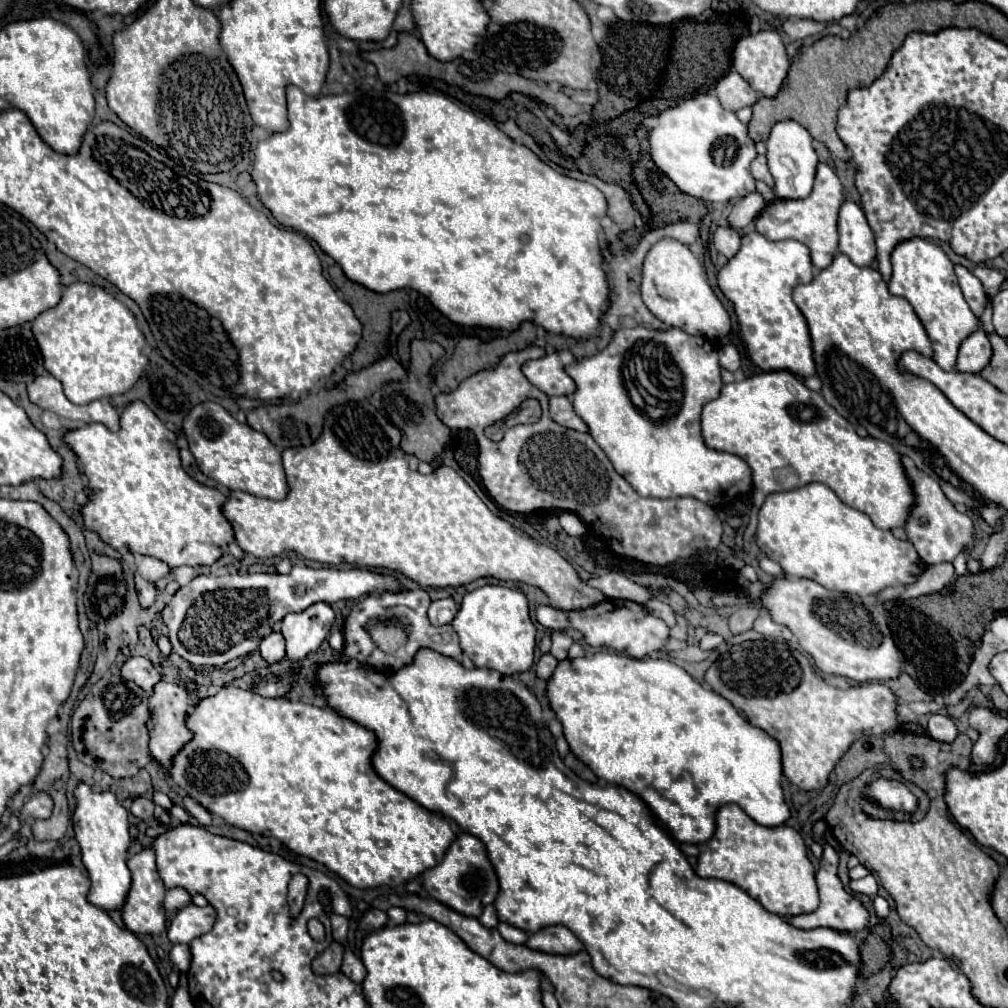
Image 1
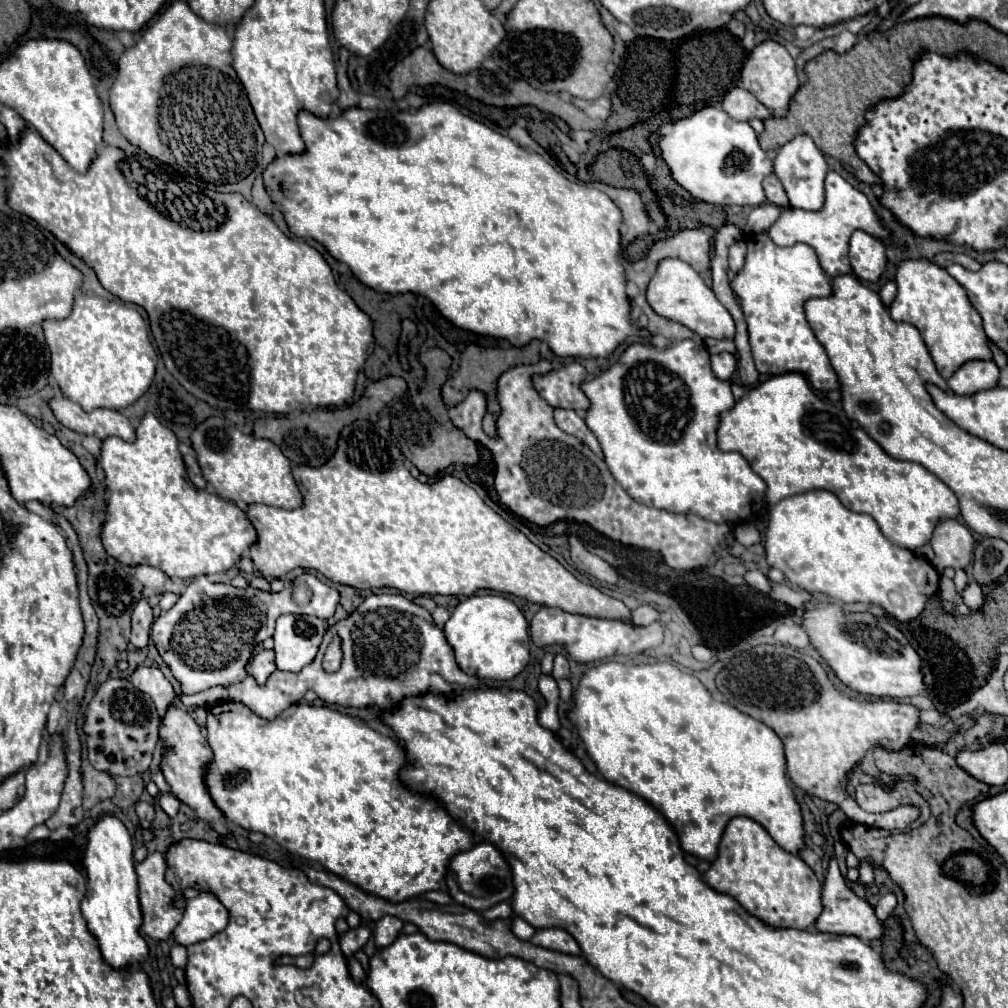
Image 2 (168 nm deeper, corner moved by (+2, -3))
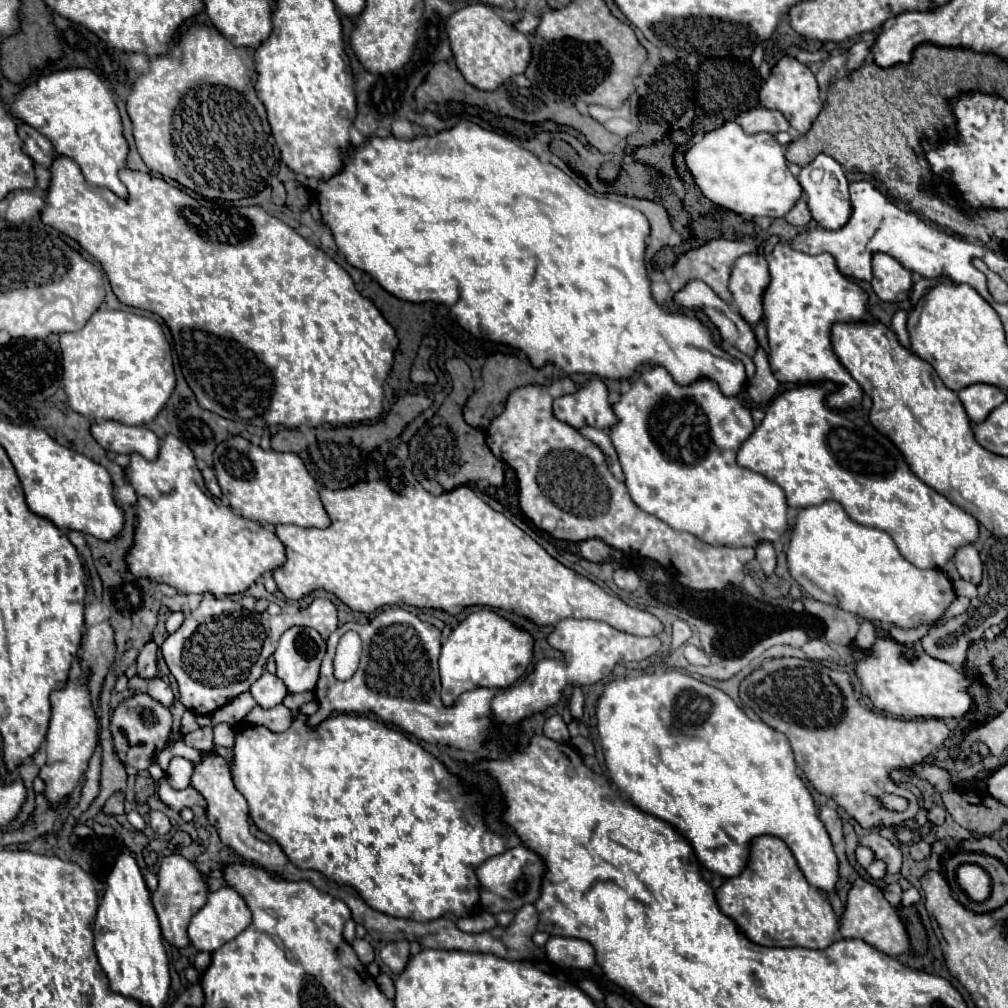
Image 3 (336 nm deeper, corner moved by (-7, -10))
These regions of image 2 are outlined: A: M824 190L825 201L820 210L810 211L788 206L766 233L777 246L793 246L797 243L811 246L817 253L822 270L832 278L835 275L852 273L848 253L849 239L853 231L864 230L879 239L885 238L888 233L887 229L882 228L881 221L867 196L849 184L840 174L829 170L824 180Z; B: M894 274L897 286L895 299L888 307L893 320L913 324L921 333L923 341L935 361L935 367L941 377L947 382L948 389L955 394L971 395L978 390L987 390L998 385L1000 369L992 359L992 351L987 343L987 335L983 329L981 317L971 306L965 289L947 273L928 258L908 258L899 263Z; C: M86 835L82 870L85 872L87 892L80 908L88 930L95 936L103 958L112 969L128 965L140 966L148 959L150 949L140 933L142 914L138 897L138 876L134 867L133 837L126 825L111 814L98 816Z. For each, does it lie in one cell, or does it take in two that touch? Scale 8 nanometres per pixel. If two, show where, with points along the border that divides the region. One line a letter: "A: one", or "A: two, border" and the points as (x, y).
A: one
B: two, border (991, 359), (968, 359), (945, 380)
C: one

